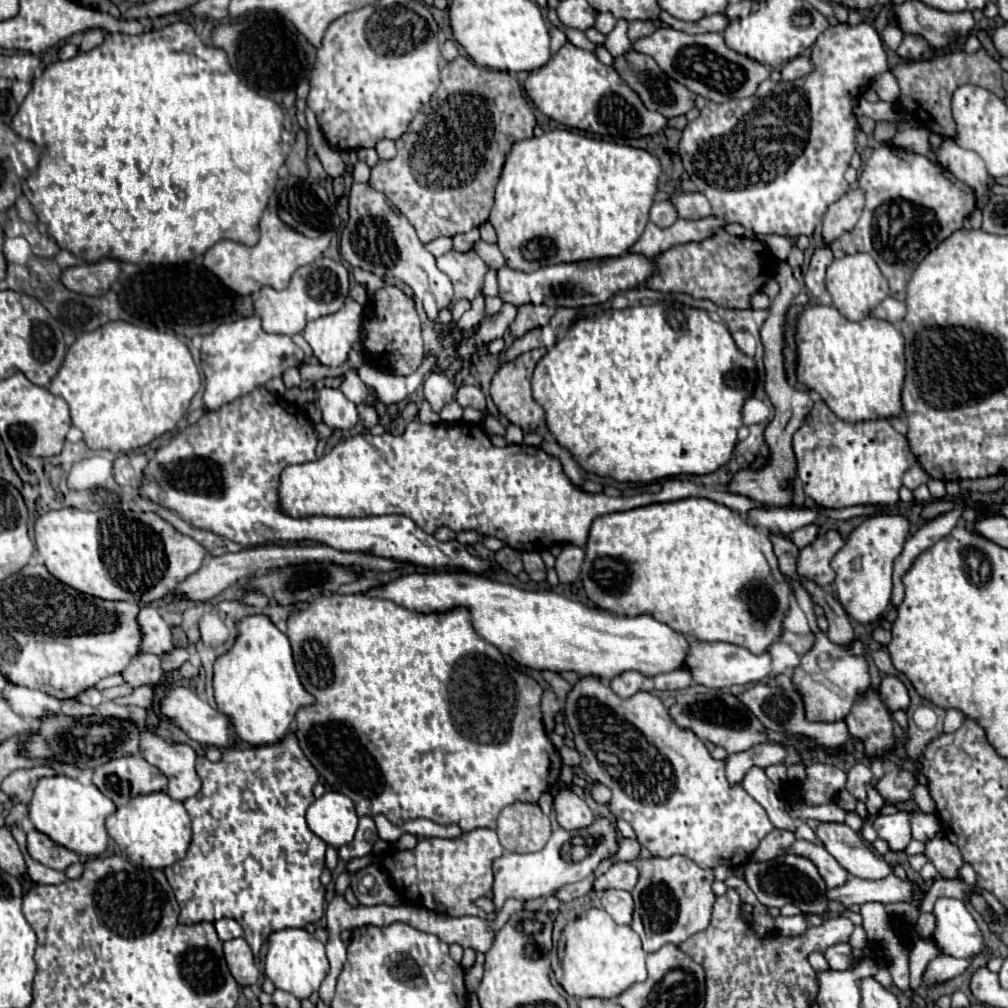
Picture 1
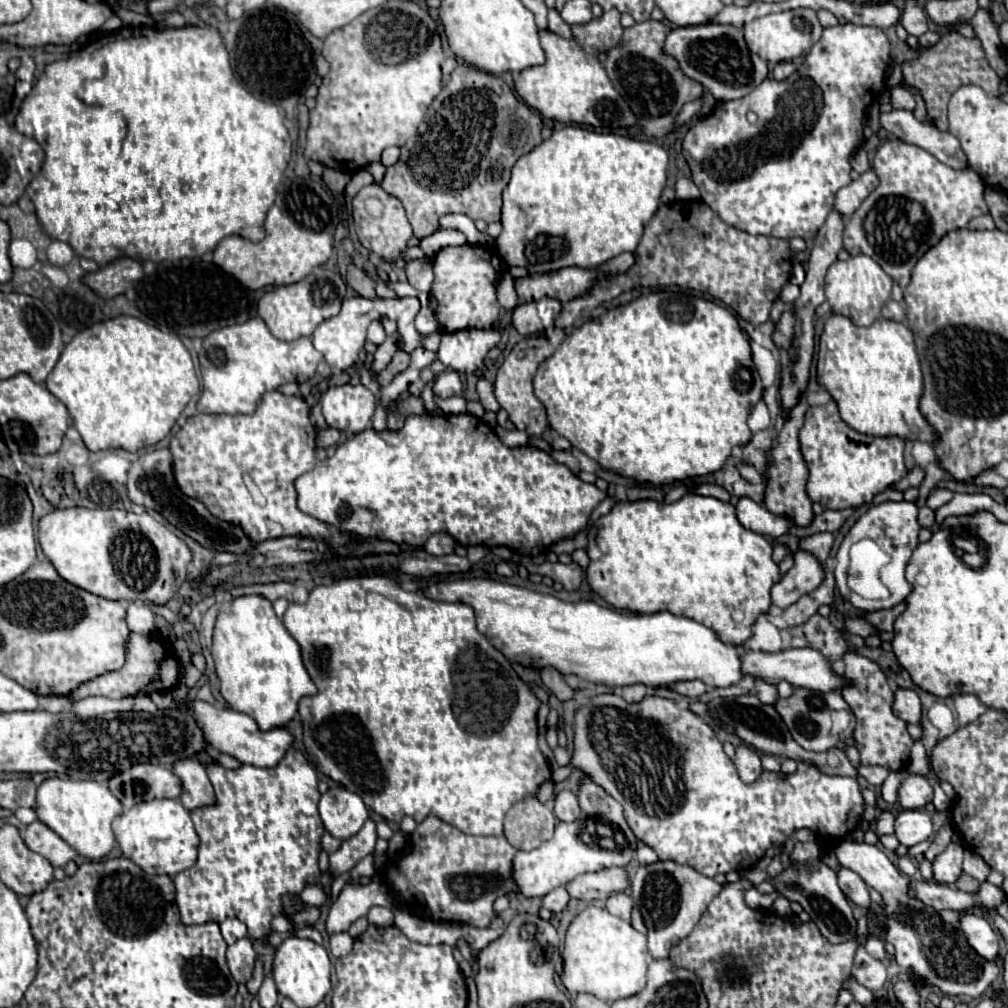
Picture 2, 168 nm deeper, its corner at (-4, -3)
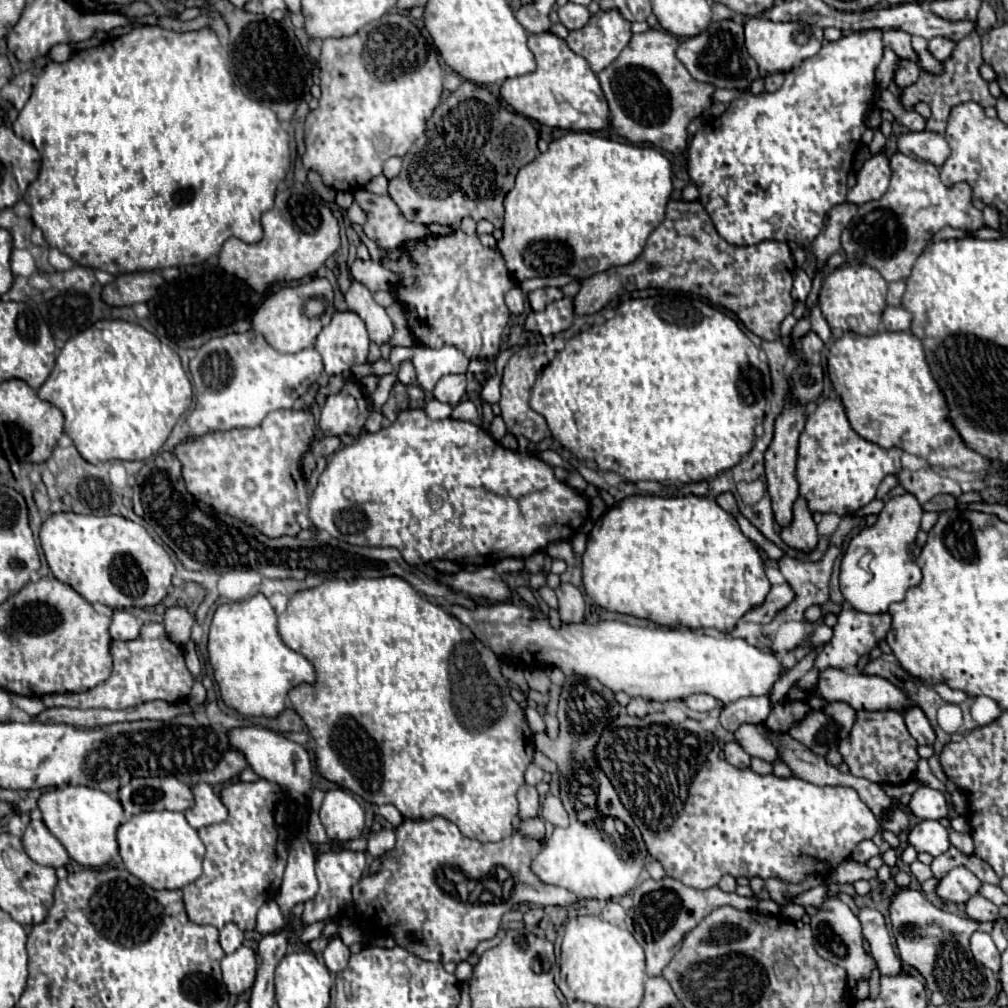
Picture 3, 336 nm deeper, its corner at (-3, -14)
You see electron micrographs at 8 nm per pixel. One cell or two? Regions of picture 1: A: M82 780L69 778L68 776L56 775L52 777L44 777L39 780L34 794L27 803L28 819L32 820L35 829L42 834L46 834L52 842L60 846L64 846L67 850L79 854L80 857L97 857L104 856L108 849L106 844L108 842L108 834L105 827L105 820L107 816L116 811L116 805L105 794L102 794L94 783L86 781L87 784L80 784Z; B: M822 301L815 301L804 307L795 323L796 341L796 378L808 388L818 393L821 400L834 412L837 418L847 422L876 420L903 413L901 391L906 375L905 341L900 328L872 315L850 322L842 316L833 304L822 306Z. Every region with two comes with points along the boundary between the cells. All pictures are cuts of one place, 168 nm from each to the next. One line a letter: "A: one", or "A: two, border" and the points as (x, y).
A: one
B: one

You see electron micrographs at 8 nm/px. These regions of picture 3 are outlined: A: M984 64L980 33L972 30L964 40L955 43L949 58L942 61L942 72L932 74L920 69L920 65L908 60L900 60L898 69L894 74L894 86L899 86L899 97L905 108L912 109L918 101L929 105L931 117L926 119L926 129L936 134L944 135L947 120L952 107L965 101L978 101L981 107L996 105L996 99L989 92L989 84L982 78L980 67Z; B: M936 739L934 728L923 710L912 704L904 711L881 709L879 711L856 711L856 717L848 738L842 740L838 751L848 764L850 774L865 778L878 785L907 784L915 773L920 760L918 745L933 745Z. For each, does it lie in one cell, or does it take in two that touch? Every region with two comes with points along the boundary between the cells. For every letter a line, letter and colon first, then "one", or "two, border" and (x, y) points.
A: two, border (920, 69), (915, 81), (899, 90)
B: two, border (902, 711), (901, 714), (906, 730), (918, 744)

